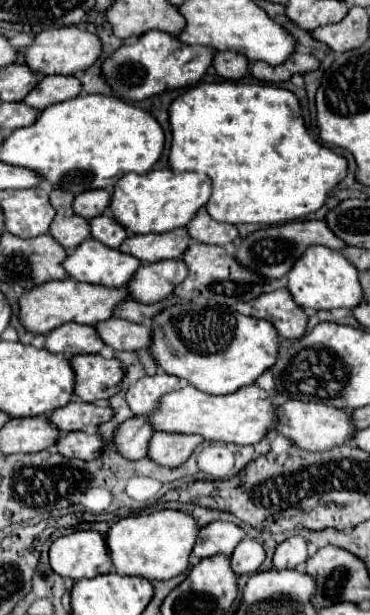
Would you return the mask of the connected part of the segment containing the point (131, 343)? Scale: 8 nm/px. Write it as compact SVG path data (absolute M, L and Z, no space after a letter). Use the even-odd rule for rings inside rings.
M111 318L99 322L95 328L103 342L113 350L141 350L149 348L153 342L153 332L147 324L133 324L127 320Z

